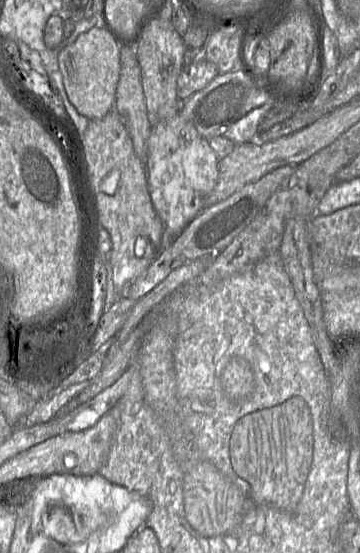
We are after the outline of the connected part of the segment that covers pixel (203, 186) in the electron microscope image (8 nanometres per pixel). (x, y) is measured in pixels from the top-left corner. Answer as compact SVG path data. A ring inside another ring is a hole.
M181 109L179 111L179 114L175 115L174 118L162 120L161 122L151 127L151 134L148 140L148 158L146 162L146 178L148 191L154 209L161 219L164 225L164 229L167 230L169 233L175 236L179 235L186 228L186 226L204 209L205 198L215 188L218 181L218 174L218 158L214 151L211 149L208 139L201 136L196 128L181 115Z

